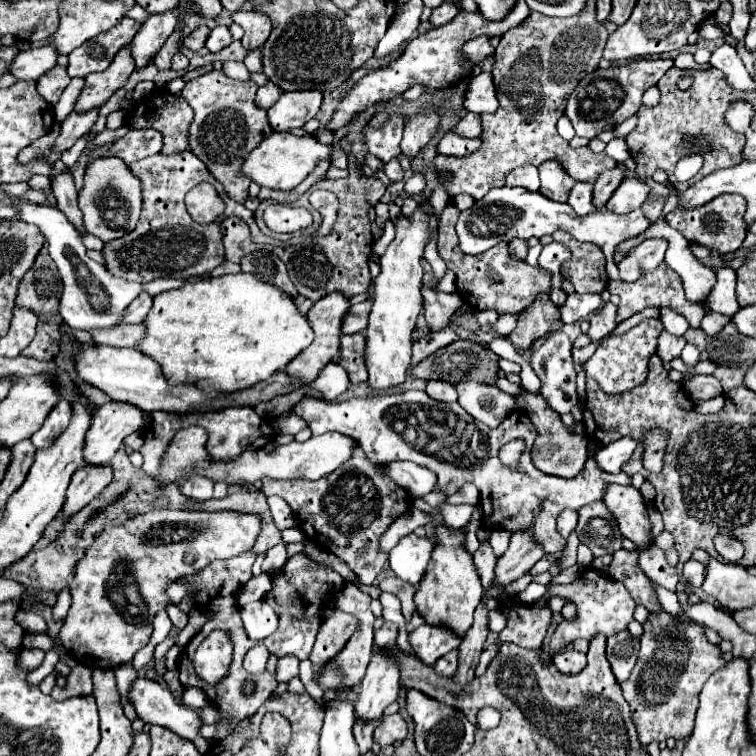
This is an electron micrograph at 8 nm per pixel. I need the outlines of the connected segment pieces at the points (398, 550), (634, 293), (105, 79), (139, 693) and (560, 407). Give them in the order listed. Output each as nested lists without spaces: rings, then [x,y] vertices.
[[[415,535],[403,537],[389,551],[389,565],[399,579],[417,585],[427,571],[433,549],[435,541],[419,541],[419,537],[415,539]]]
[[[665,263],[659,265],[657,269],[653,269],[651,273],[643,273],[643,277],[639,277],[639,281],[633,281],[633,283],[623,283],[623,281],[609,281],[607,285],[607,291],[609,293],[617,293],[621,297],[621,303],[619,303],[619,309],[617,309],[617,321],[621,323],[623,319],[629,319],[631,315],[639,313],[641,309],[645,307],[657,307],[657,309],[663,309],[663,307],[671,307],[675,309],[677,313],[681,313],[683,317],[687,317],[689,325],[691,327],[699,327],[703,315],[705,315],[705,309],[697,303],[691,303],[685,299],[685,293],[683,293],[683,283],[681,283],[681,277],[669,269]]]
[[[125,47],[117,53],[113,63],[105,71],[91,73],[85,77],[85,85],[75,101],[73,111],[83,113],[103,107],[109,101],[109,97],[127,83],[133,69],[135,69],[133,57],[129,53],[129,47]]]
[[[137,677],[137,679],[133,681],[129,693],[127,693],[127,701],[135,707],[137,717],[139,717],[145,725],[161,725],[161,727],[173,731],[173,733],[179,735],[179,737],[191,739],[193,745],[197,747],[197,751],[199,751],[201,755],[205,755],[205,753],[209,751],[209,747],[211,747],[213,741],[207,741],[207,739],[199,737],[199,727],[201,727],[201,719],[199,719],[199,715],[197,715],[193,709],[185,707],[185,705],[177,705],[177,703],[173,701],[173,695],[171,695],[165,687],[161,687],[159,683]]]
[[[555,331],[549,333],[549,337],[545,337],[545,343],[533,351],[531,355],[531,367],[537,373],[537,377],[541,379],[541,395],[547,401],[547,405],[551,405],[551,409],[555,409],[555,413],[563,415],[569,413],[575,405],[577,405],[577,391],[575,391],[575,377],[577,371],[573,369],[573,359],[571,359],[571,341],[565,333]]]

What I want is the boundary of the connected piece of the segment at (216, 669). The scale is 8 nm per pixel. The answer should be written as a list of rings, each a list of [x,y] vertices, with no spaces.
[[[223,629],[211,631],[201,641],[193,657],[193,667],[197,677],[209,685],[217,685],[229,673],[231,655],[233,655],[233,645],[229,633]]]

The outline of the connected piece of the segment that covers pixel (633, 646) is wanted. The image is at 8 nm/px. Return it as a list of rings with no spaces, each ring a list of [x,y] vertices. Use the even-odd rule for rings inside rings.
[[[629,631],[615,633],[615,637],[607,637],[607,661],[611,663],[613,675],[617,681],[625,681],[631,675],[631,669],[637,661],[639,639],[635,639]]]

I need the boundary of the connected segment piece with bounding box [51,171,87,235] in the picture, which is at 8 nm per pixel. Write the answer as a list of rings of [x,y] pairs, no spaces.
[[[65,171],[61,175],[57,175],[51,181],[53,187],[53,195],[57,197],[57,207],[65,213],[65,217],[75,225],[75,229],[85,235],[87,231],[83,229],[83,213],[77,207],[77,189],[73,185],[73,177],[71,171]]]

